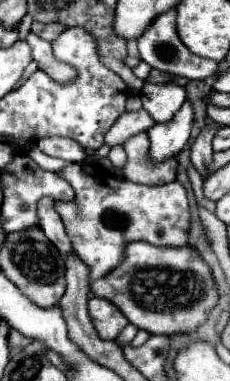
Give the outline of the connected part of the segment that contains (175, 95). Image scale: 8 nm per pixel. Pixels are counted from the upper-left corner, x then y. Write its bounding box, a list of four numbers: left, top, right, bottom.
[141,83,185,123]

